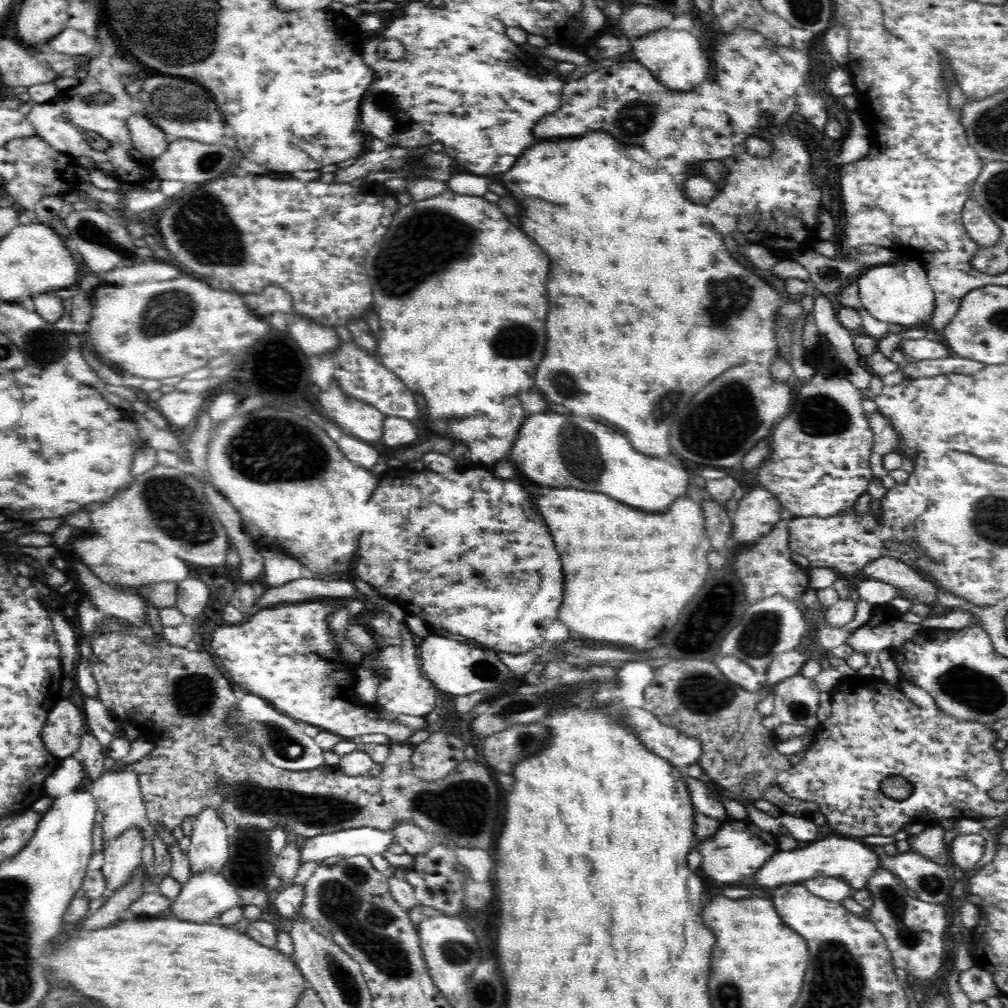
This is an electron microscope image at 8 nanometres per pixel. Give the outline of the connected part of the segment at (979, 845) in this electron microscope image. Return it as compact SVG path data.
M979 833L961 834L956 836L950 845L950 862L961 868L965 873L980 862L986 850L986 840Z

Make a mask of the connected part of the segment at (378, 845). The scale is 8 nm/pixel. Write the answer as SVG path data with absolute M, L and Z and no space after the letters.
M368 826L349 828L323 834L307 840L300 846L300 864L308 860L322 861L330 856L372 856L388 852L390 844L396 842L392 831L378 830Z

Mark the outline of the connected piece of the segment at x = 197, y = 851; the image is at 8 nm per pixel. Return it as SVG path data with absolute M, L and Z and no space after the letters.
M204 807L193 822L188 861L192 873L218 873L228 859L230 828L224 825L218 811Z

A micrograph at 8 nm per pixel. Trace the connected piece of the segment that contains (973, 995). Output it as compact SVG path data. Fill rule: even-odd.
M976 966L959 974L959 984L972 1002L982 1002L990 996L1001 995L992 973Z

